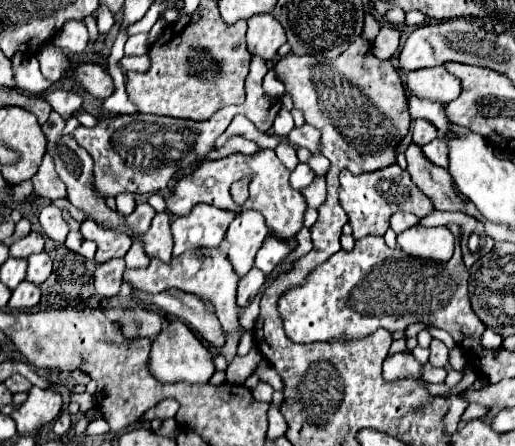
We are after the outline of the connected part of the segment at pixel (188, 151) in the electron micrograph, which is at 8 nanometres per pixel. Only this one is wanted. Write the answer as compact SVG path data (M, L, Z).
M253 57L251 71L245 81L247 99L241 105L229 105L215 113L215 117L207 121L189 121L189 119L173 119L159 115L143 115L143 119L135 119L129 115L119 115L115 119L101 119L97 127L85 129L79 127L73 137L81 147L89 151L95 161L95 187L103 197L115 197L119 193L157 193L167 187L171 177L175 177L185 167L195 167L207 159L207 155L215 149L215 141L221 133L225 133L227 125L235 115L246 116L259 131L269 131L273 119L281 107L279 99L267 97L261 83L267 73L267 63L261 57Z

